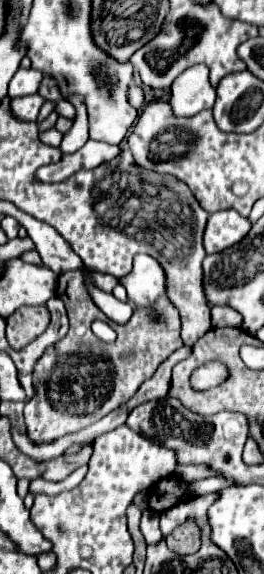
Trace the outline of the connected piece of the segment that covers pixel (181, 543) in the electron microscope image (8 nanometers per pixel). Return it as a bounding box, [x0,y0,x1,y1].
[166,518,200,556]

